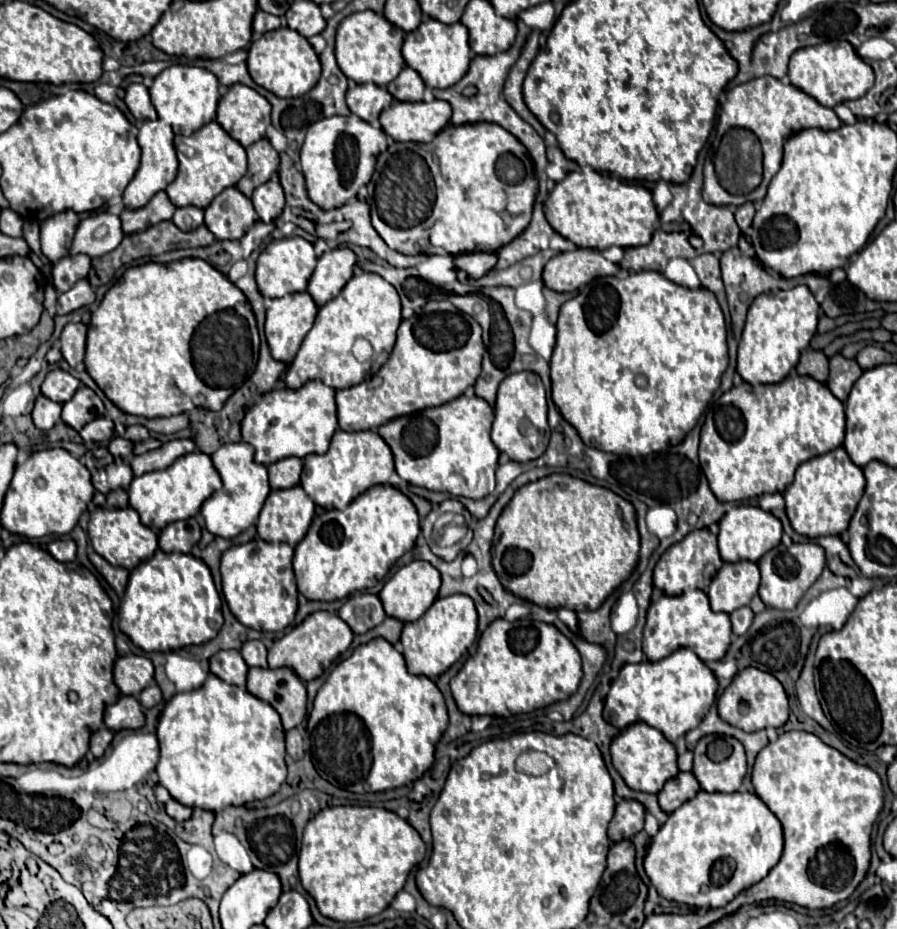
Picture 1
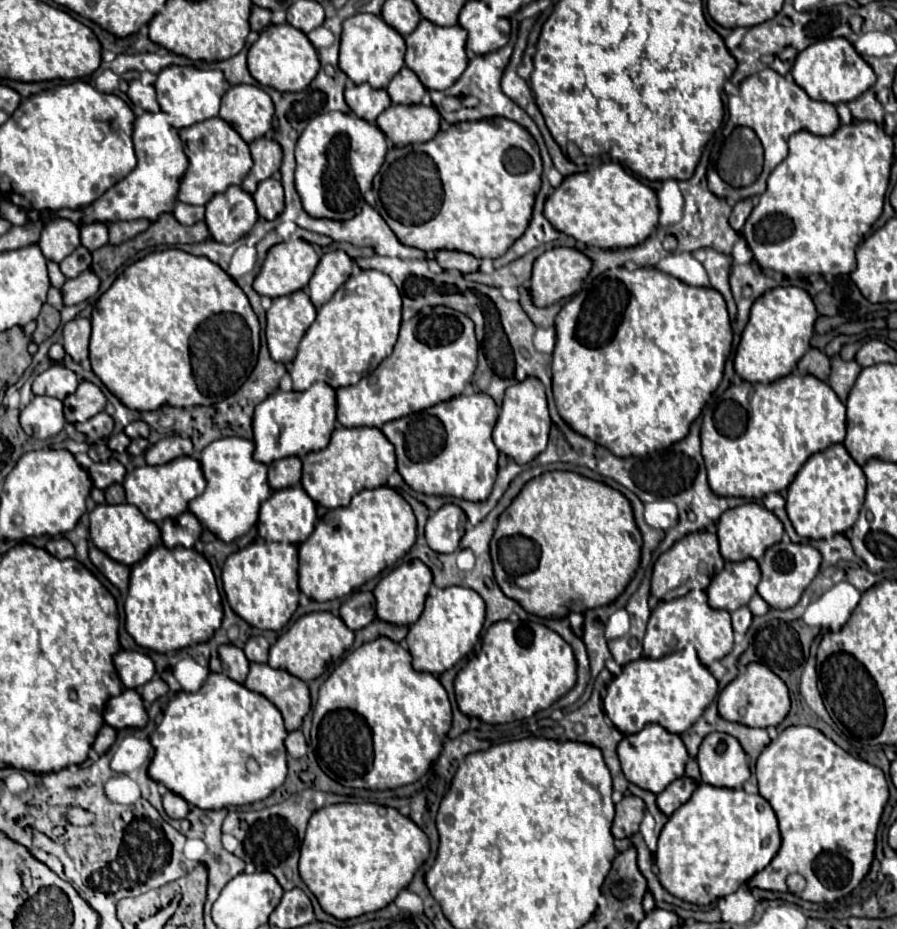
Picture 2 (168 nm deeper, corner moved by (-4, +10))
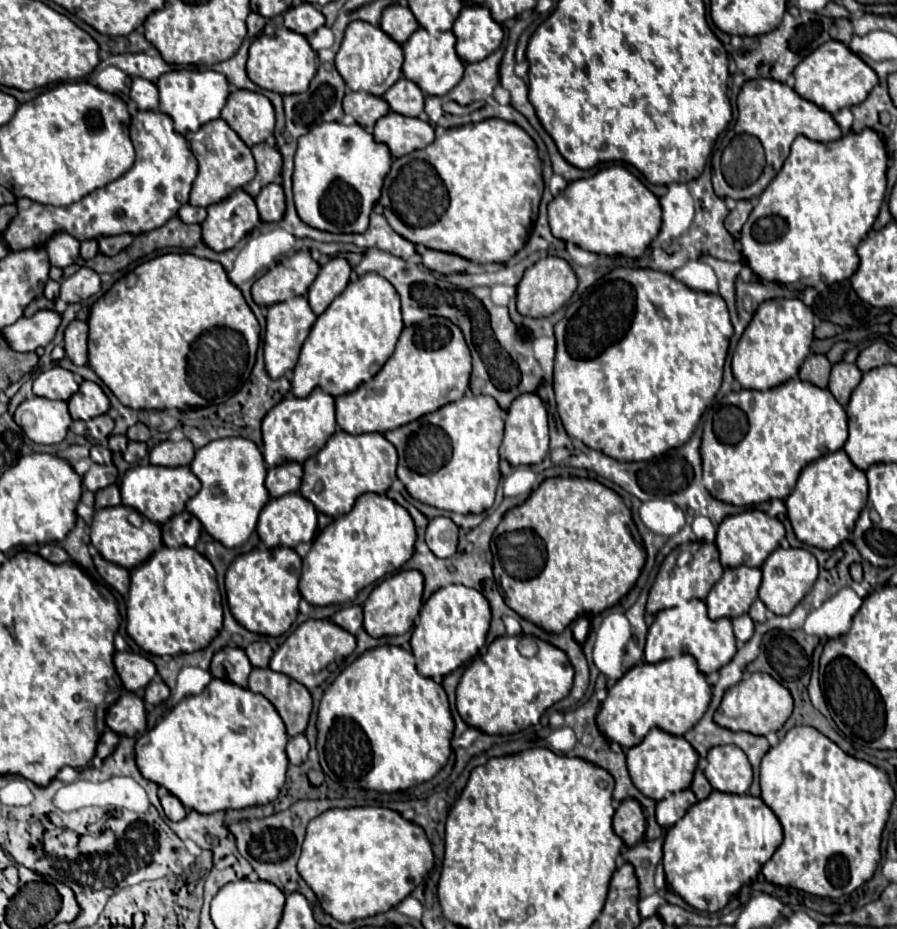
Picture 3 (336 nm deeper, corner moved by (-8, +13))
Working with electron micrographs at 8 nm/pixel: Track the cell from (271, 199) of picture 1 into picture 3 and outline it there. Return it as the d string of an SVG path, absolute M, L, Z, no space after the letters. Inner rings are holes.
M267 184L255 198L263 222L279 222L285 212L285 194L281 184Z

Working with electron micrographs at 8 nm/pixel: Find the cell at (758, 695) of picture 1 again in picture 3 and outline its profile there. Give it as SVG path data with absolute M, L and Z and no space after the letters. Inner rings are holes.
M759 672L759 674L753 674L749 680L743 680L741 684L725 692L721 706L715 712L715 722L733 732L745 730L751 734L767 736L769 732L777 732L785 724L785 720L791 716L791 712L793 712L791 692L781 682L771 678L771 674Z

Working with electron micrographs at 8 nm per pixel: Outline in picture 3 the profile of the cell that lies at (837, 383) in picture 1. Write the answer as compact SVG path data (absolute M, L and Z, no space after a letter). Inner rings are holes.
M847 362L833 364L831 378L829 378L829 392L837 398L839 404L847 406L851 392L861 380L861 374L863 372L857 368L857 364L847 364Z

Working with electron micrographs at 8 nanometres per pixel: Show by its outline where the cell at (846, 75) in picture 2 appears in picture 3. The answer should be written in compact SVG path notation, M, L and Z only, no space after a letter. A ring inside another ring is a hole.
M829 40L813 50L799 66L793 70L795 76L795 92L805 100L811 100L819 108L835 114L845 106L855 106L867 98L871 88L877 84L877 74L857 56L847 50L843 42Z

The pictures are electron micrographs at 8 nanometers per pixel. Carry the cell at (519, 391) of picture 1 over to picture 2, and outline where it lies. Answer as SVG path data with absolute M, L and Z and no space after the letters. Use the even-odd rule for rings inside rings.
M527 377L527 381L521 381L519 385L513 385L511 389L507 389L501 415L497 419L497 425L491 437L495 447L501 453L505 453L509 459L513 459L519 465L525 465L545 451L549 429L551 429L551 419L549 419L549 409L545 399L545 387L539 379Z

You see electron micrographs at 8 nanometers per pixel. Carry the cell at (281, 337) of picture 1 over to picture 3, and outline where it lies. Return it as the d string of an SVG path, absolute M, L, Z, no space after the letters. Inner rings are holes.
M295 296L285 302L277 302L269 306L267 312L267 330L265 330L265 366L271 378L283 376L287 370L291 370L299 358L299 350L315 322L315 312L311 310L305 296Z

